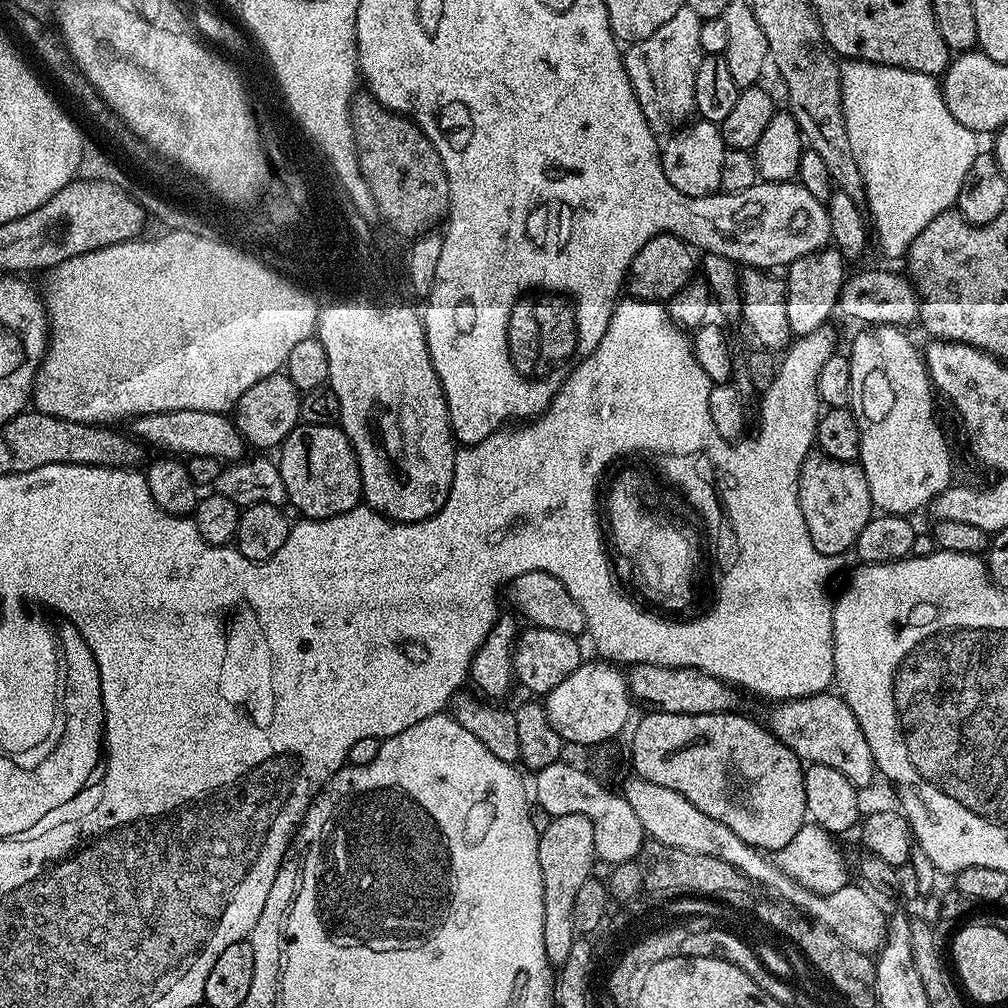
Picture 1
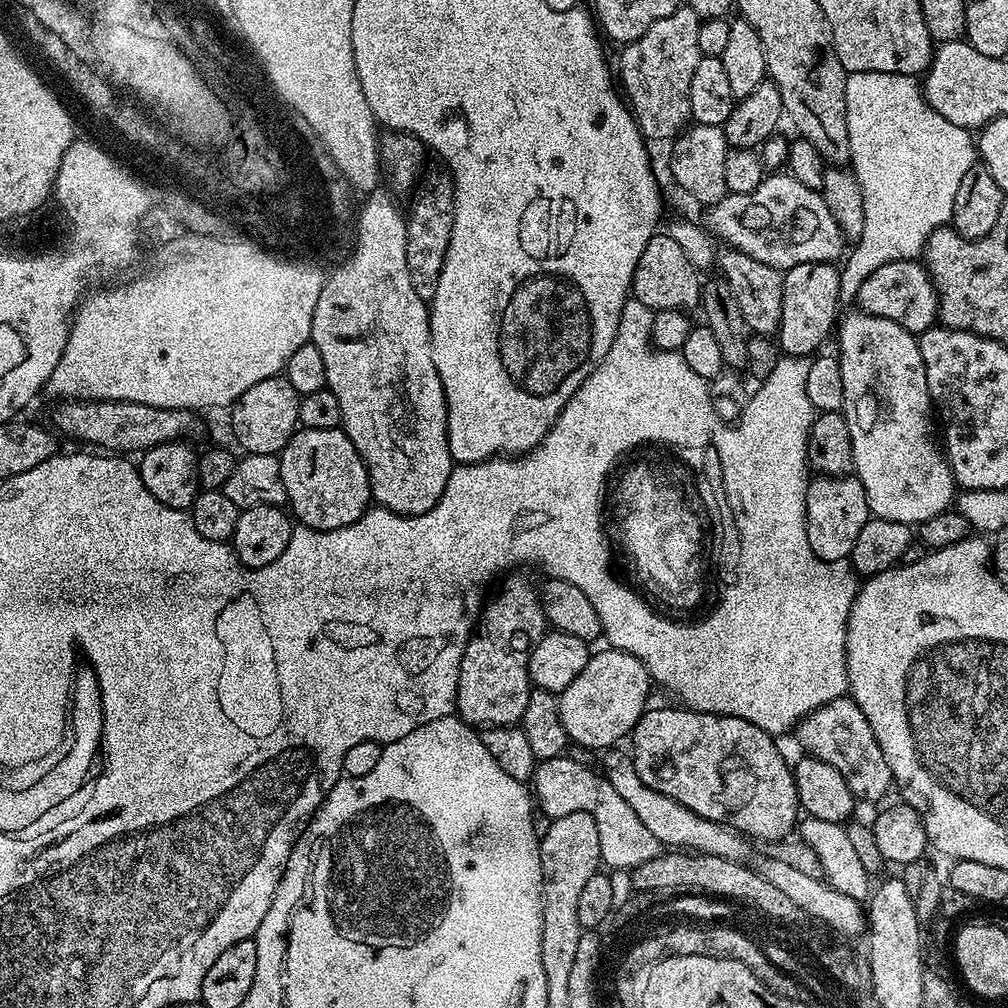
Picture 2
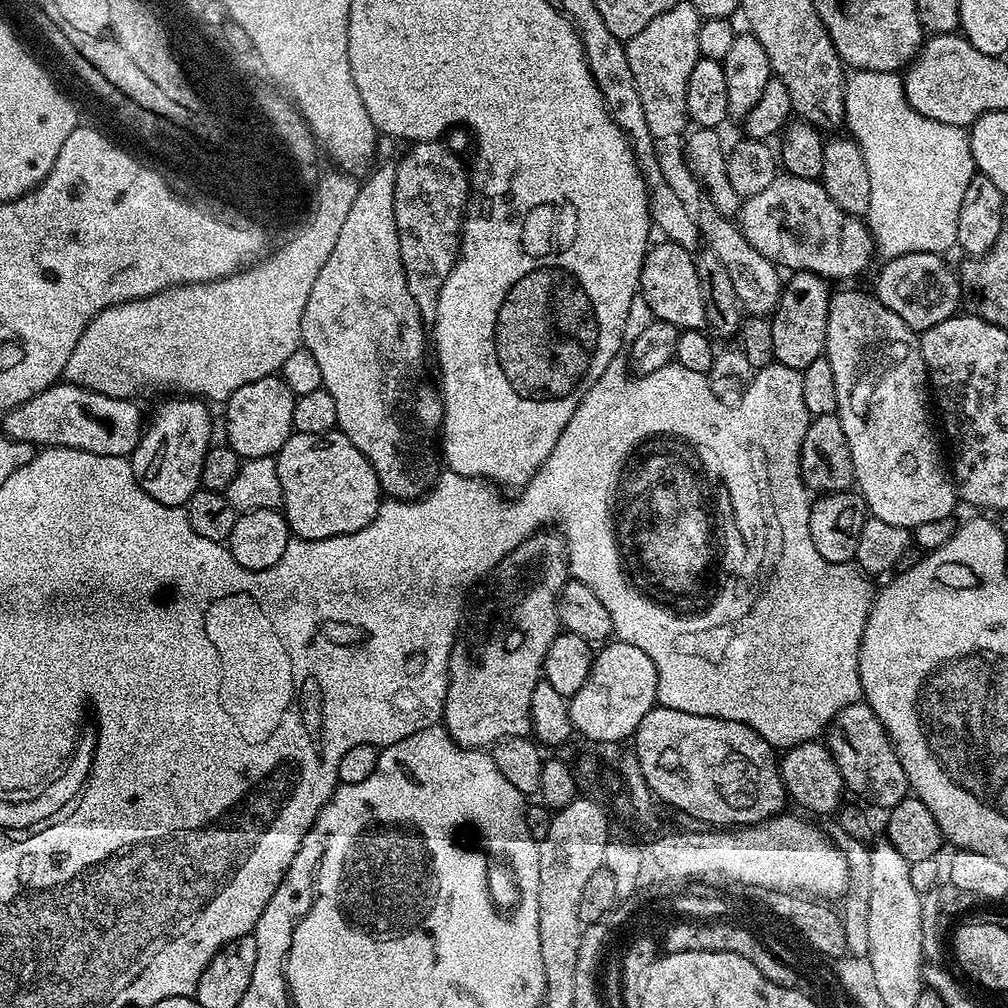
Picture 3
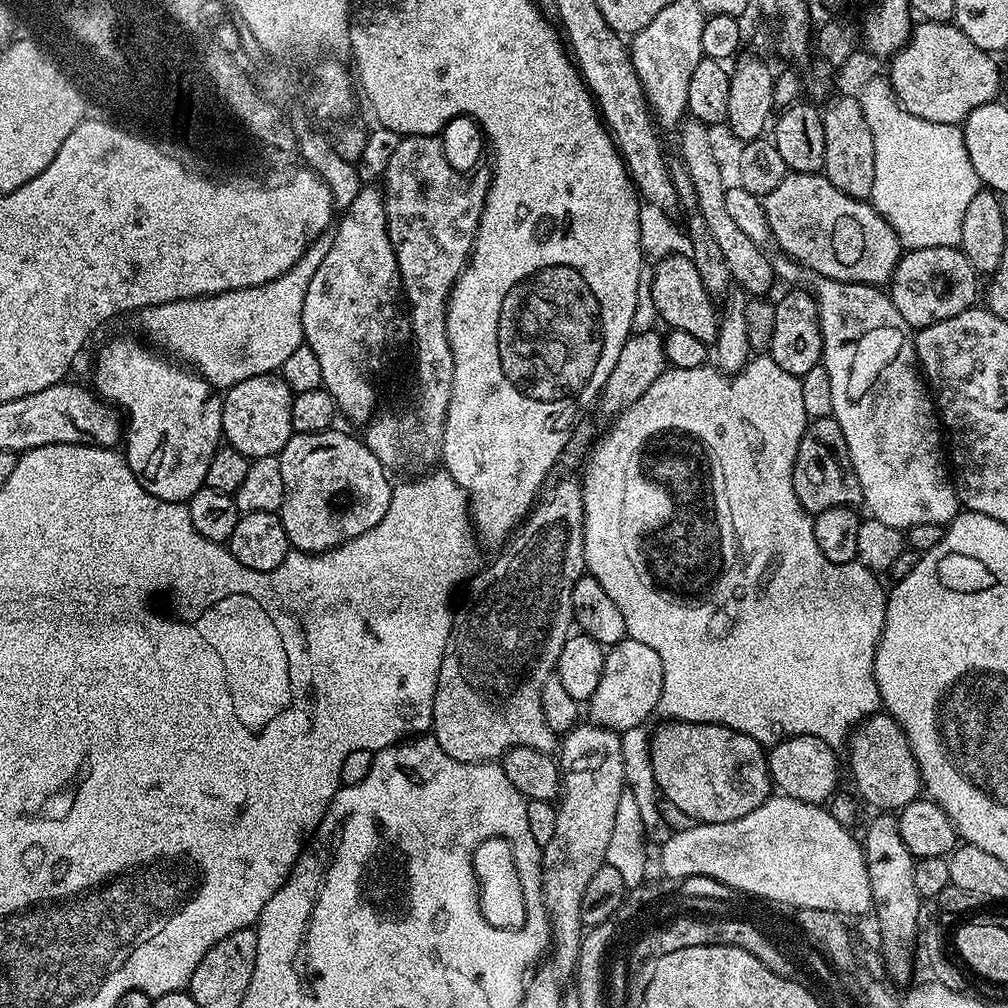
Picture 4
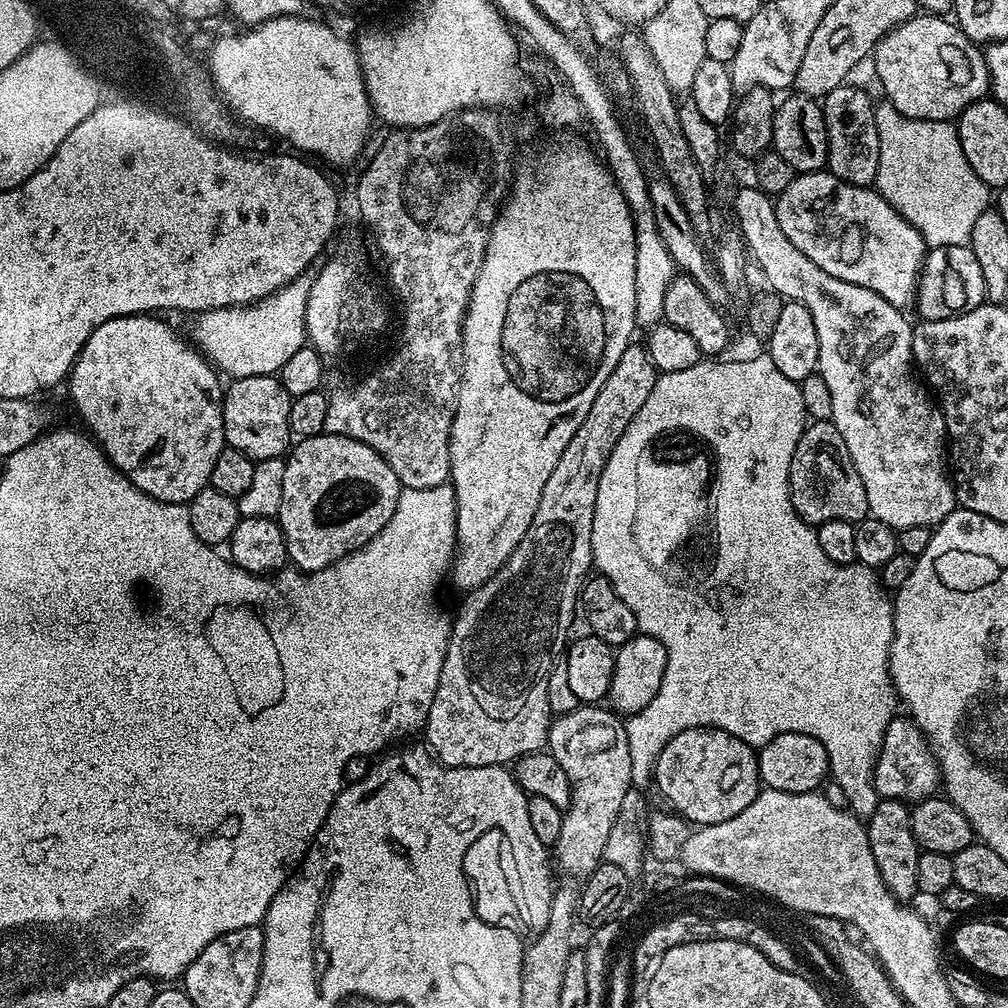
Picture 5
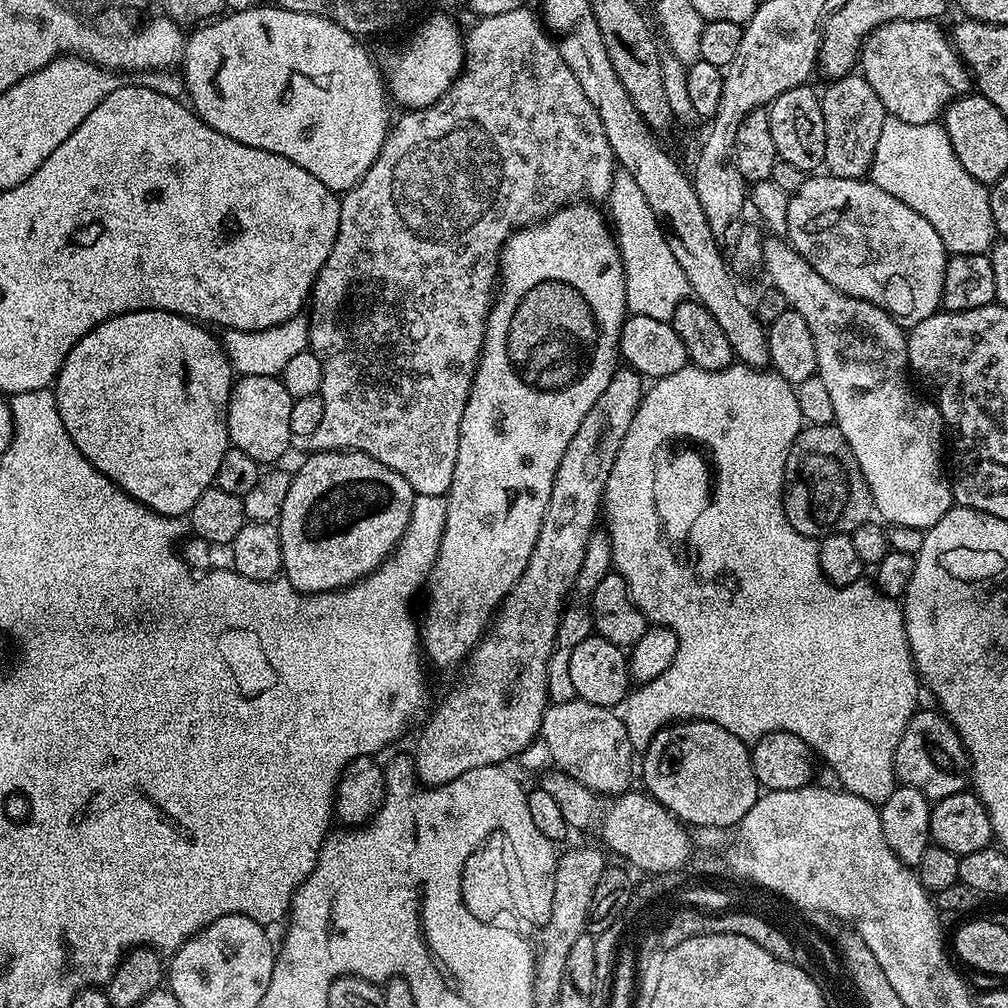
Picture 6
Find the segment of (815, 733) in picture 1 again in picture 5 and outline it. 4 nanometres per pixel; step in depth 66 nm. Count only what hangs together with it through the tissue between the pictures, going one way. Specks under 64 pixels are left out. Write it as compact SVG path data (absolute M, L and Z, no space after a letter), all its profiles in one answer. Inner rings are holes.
M904 714L893 716L884 735L880 757L876 759L876 793L885 800L919 802L937 795L942 784L940 761L932 751L924 732Z

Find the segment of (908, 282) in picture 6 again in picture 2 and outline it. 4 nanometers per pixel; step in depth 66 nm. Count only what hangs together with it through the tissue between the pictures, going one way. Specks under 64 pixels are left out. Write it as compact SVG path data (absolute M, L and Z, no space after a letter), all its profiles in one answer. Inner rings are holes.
M787 174L765 175L764 181L749 192L729 192L711 205L709 212L706 228L717 241L724 240L720 242L766 262L766 266L787 270L810 262L831 264L846 252L844 232L819 191L802 186Z

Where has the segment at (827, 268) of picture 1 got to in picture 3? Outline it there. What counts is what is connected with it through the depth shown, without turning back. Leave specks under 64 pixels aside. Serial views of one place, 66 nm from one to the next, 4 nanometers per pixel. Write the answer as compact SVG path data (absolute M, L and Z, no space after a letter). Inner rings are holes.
M793 271L789 276L792 277L783 281L780 301L770 316L774 330L775 363L781 368L803 370L810 366L810 362L821 359L826 352L830 284L824 277L813 272Z

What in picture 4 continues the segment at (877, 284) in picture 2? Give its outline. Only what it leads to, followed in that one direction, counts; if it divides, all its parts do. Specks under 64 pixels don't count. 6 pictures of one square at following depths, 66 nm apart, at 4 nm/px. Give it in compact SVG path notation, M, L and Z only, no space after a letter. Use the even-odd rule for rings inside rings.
M959 247L913 248L901 255L900 261L892 271L890 299L894 302L898 314L906 318L910 327L919 330L934 322L954 318L954 314L962 314L966 309L973 307L977 303L976 279L976 267Z

